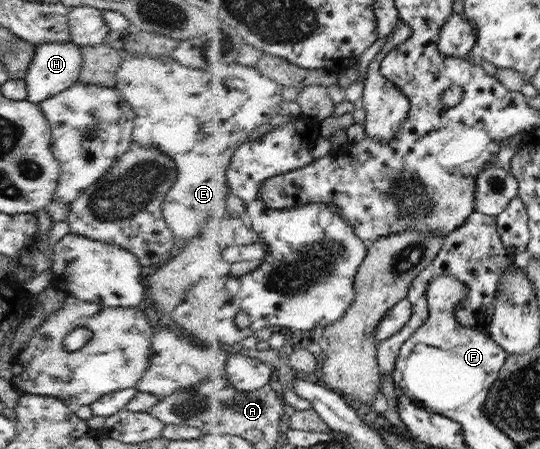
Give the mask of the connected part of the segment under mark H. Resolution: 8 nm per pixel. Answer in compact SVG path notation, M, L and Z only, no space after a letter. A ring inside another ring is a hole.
M73 42L36 46L25 78L28 101L39 104L62 94L79 81L81 67L82 52Z

